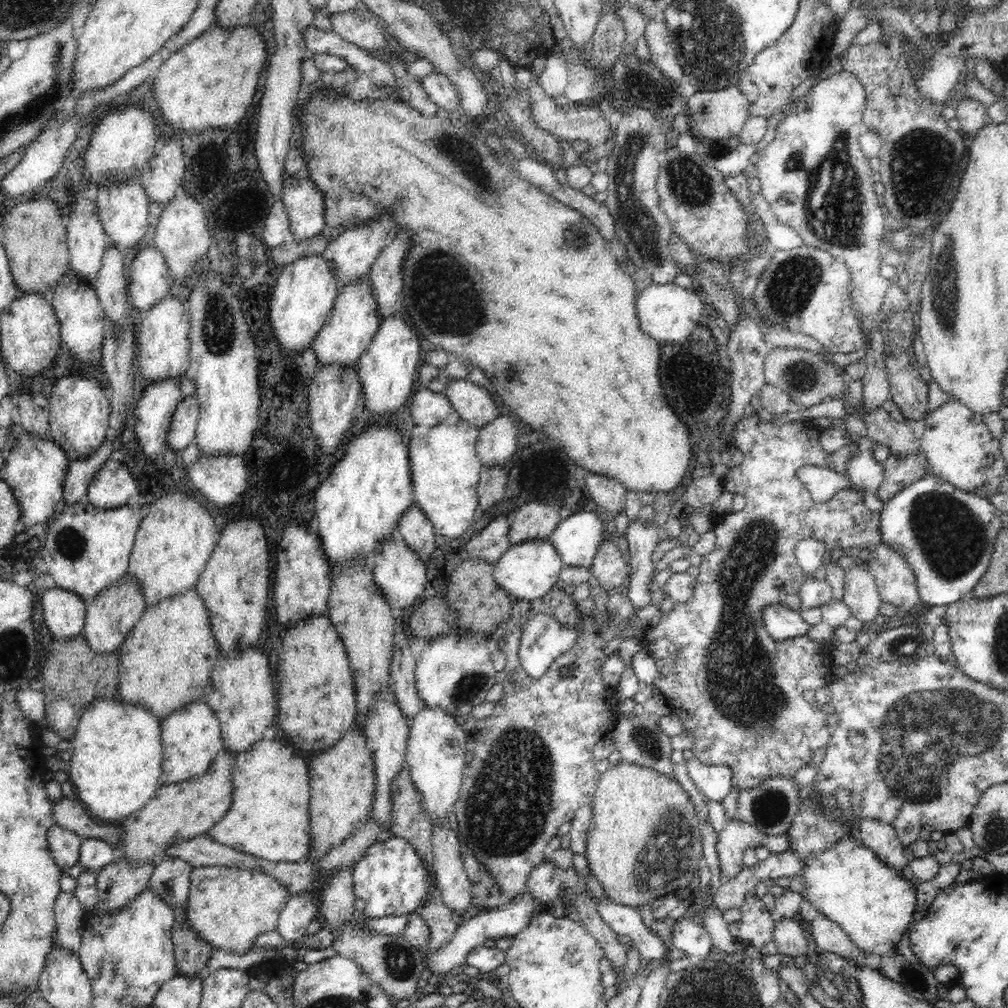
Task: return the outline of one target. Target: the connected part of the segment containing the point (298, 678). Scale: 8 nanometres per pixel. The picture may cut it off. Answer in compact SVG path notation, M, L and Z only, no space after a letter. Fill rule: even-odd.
M312 614L288 626L277 652L278 711L275 726L282 729L298 750L316 754L334 746L354 728L356 683L344 644L325 614Z

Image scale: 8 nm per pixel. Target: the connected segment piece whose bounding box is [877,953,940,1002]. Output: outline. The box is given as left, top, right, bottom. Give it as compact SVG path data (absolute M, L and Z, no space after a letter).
M896 953L891 957L880 957L877 970L899 982L910 996L928 1002L940 1000L936 994L940 982L934 979L933 971L920 962L911 962L906 956Z

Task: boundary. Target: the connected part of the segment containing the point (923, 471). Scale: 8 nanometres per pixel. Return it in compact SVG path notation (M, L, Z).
M924 450L906 457L892 453L883 464L884 476L875 495L882 502L888 502L897 492L926 476L928 470L930 465Z

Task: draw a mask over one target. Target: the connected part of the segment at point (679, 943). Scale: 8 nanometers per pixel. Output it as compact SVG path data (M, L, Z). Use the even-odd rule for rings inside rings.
M685 918L674 924L673 948L682 950L693 962L706 960L715 952L713 941L705 928L701 924Z

